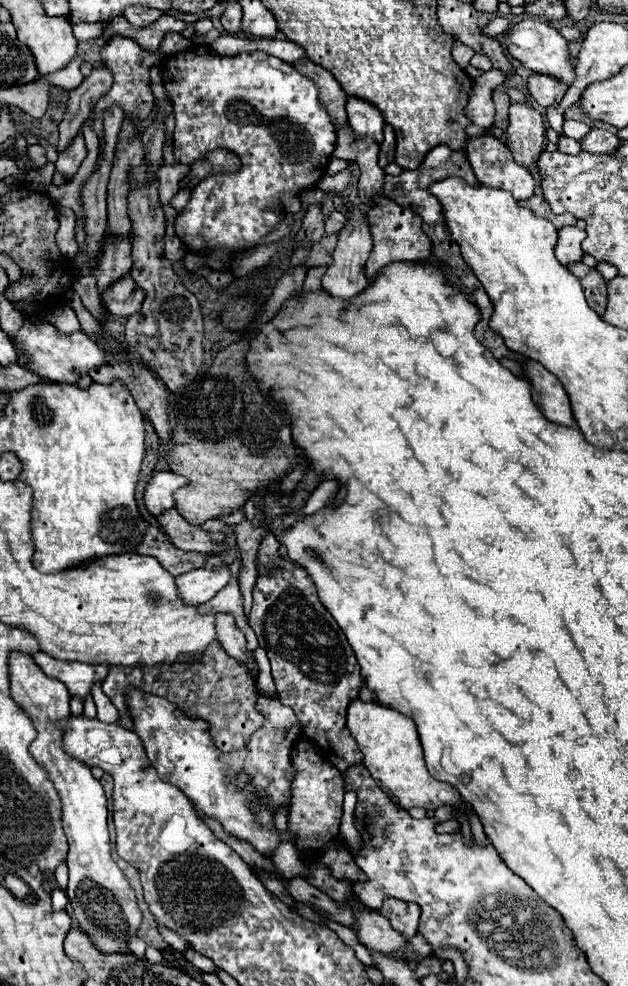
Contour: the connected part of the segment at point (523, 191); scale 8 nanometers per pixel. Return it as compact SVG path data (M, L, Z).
M480 135L480 137L470 137L468 145L466 145L466 155L468 155L468 161L474 169L474 175L476 179L482 183L482 185L488 185L488 187L496 187L496 189L504 189L504 191L510 191L518 201L522 199L530 199L534 195L534 177L532 173L528 173L528 169L520 167L514 159L512 159L512 153L508 151L508 147L498 141L496 137L492 135Z

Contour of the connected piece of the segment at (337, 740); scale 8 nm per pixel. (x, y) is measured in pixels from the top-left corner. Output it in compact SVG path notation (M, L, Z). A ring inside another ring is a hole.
M270 533L264 537L256 561L264 573L258 575L254 587L254 605L248 623L268 653L278 699L296 711L304 735L328 763L342 773L352 765L362 765L364 755L346 727L348 705L358 699L358 691L364 685L350 643L318 599L312 577L292 561L280 559L280 541L276 535ZM266 563L278 569L266 573Z

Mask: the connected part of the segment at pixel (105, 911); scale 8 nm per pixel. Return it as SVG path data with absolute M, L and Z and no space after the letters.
M14 653L10 657L10 691L12 699L20 703L20 707L28 715L32 715L30 719L36 725L38 737L32 741L30 753L38 763L44 765L62 799L62 823L70 845L66 861L70 881L66 895L70 899L70 909L76 917L78 929L86 933L94 947L98 947L102 953L130 953L128 941L136 937L140 929L142 913L138 909L130 881L112 859L112 847L106 825L108 811L102 785L82 761L68 755L62 747L64 729L58 723L70 717L68 689L64 687L64 683L48 679L30 655Z

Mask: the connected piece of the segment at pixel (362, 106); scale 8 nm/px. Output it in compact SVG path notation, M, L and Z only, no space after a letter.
M348 97L346 113L348 113L348 125L352 127L356 139L368 137L378 145L384 141L384 119L374 105L356 97Z

